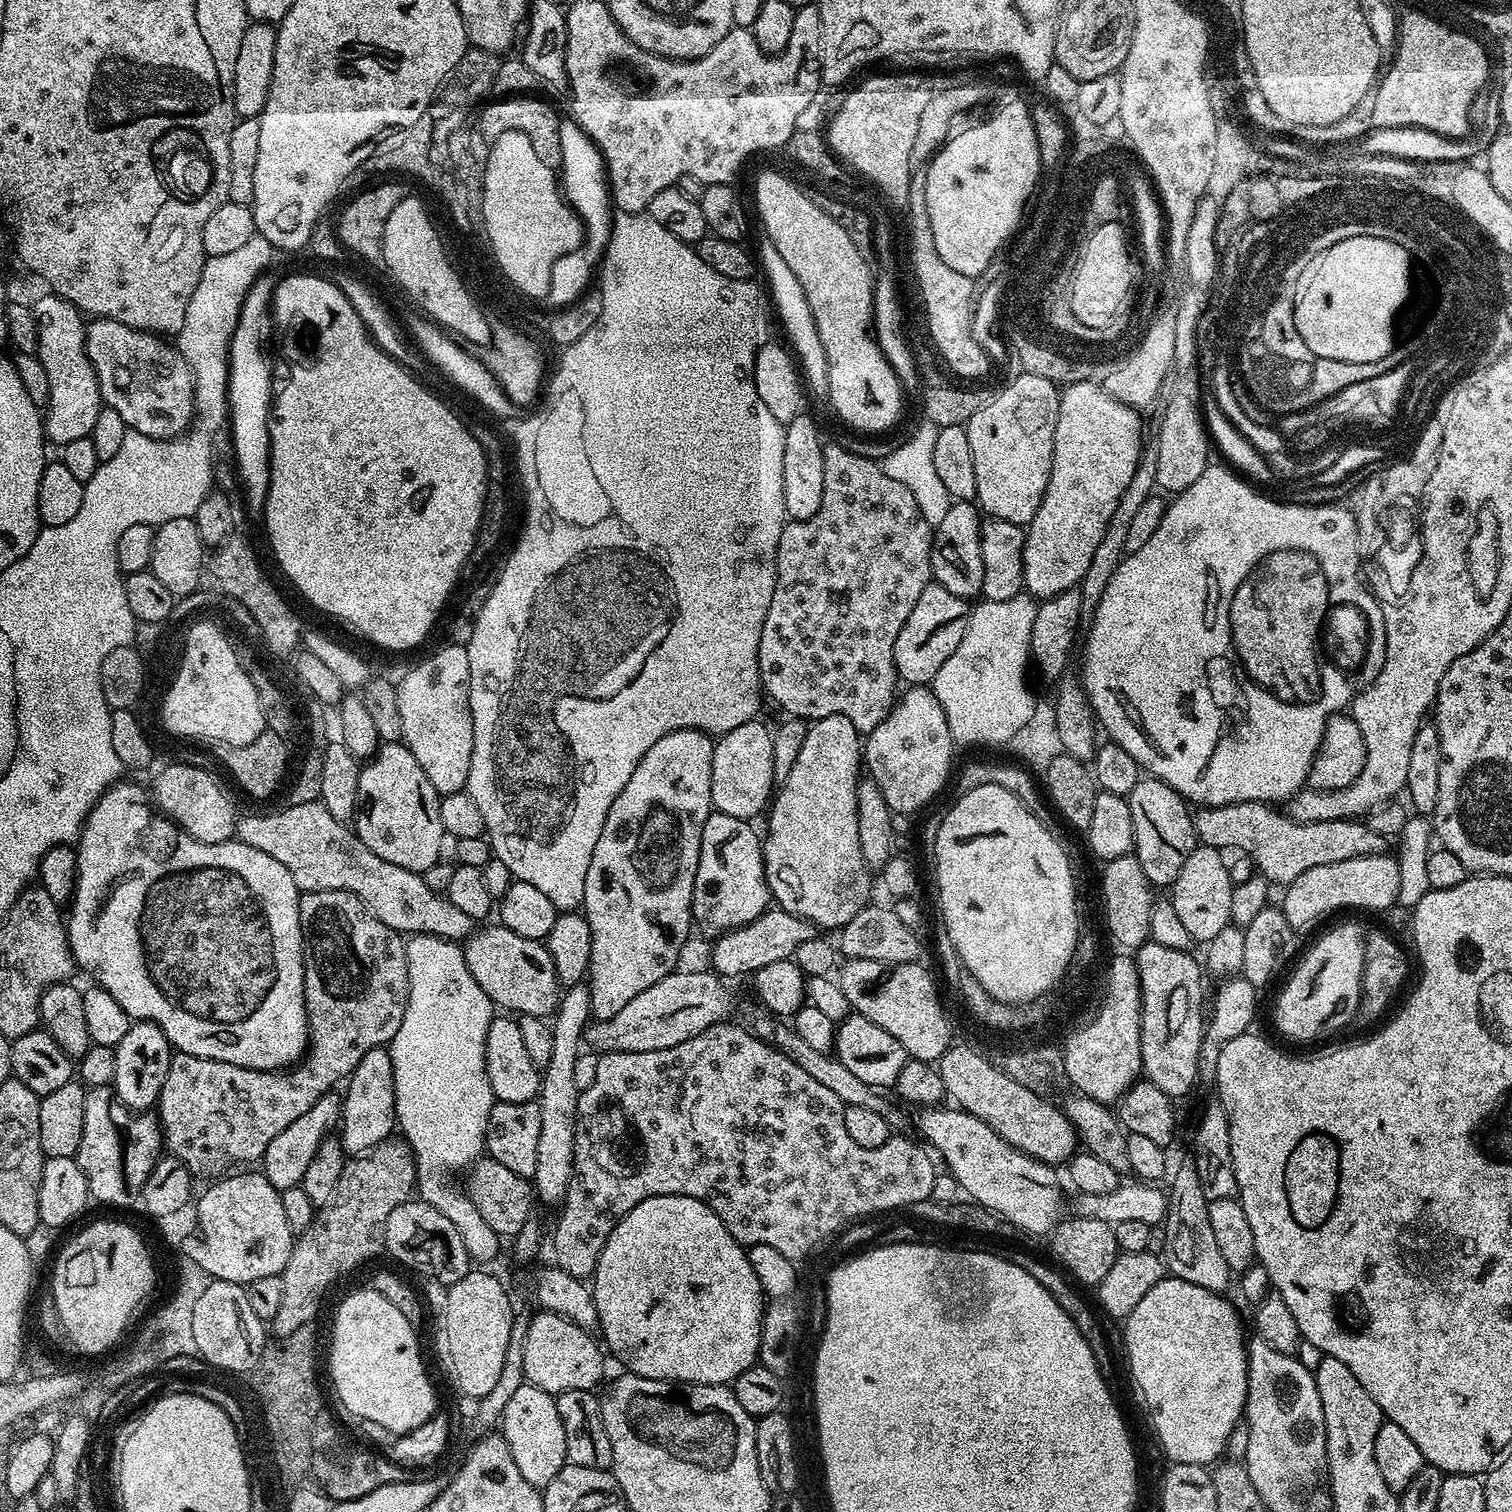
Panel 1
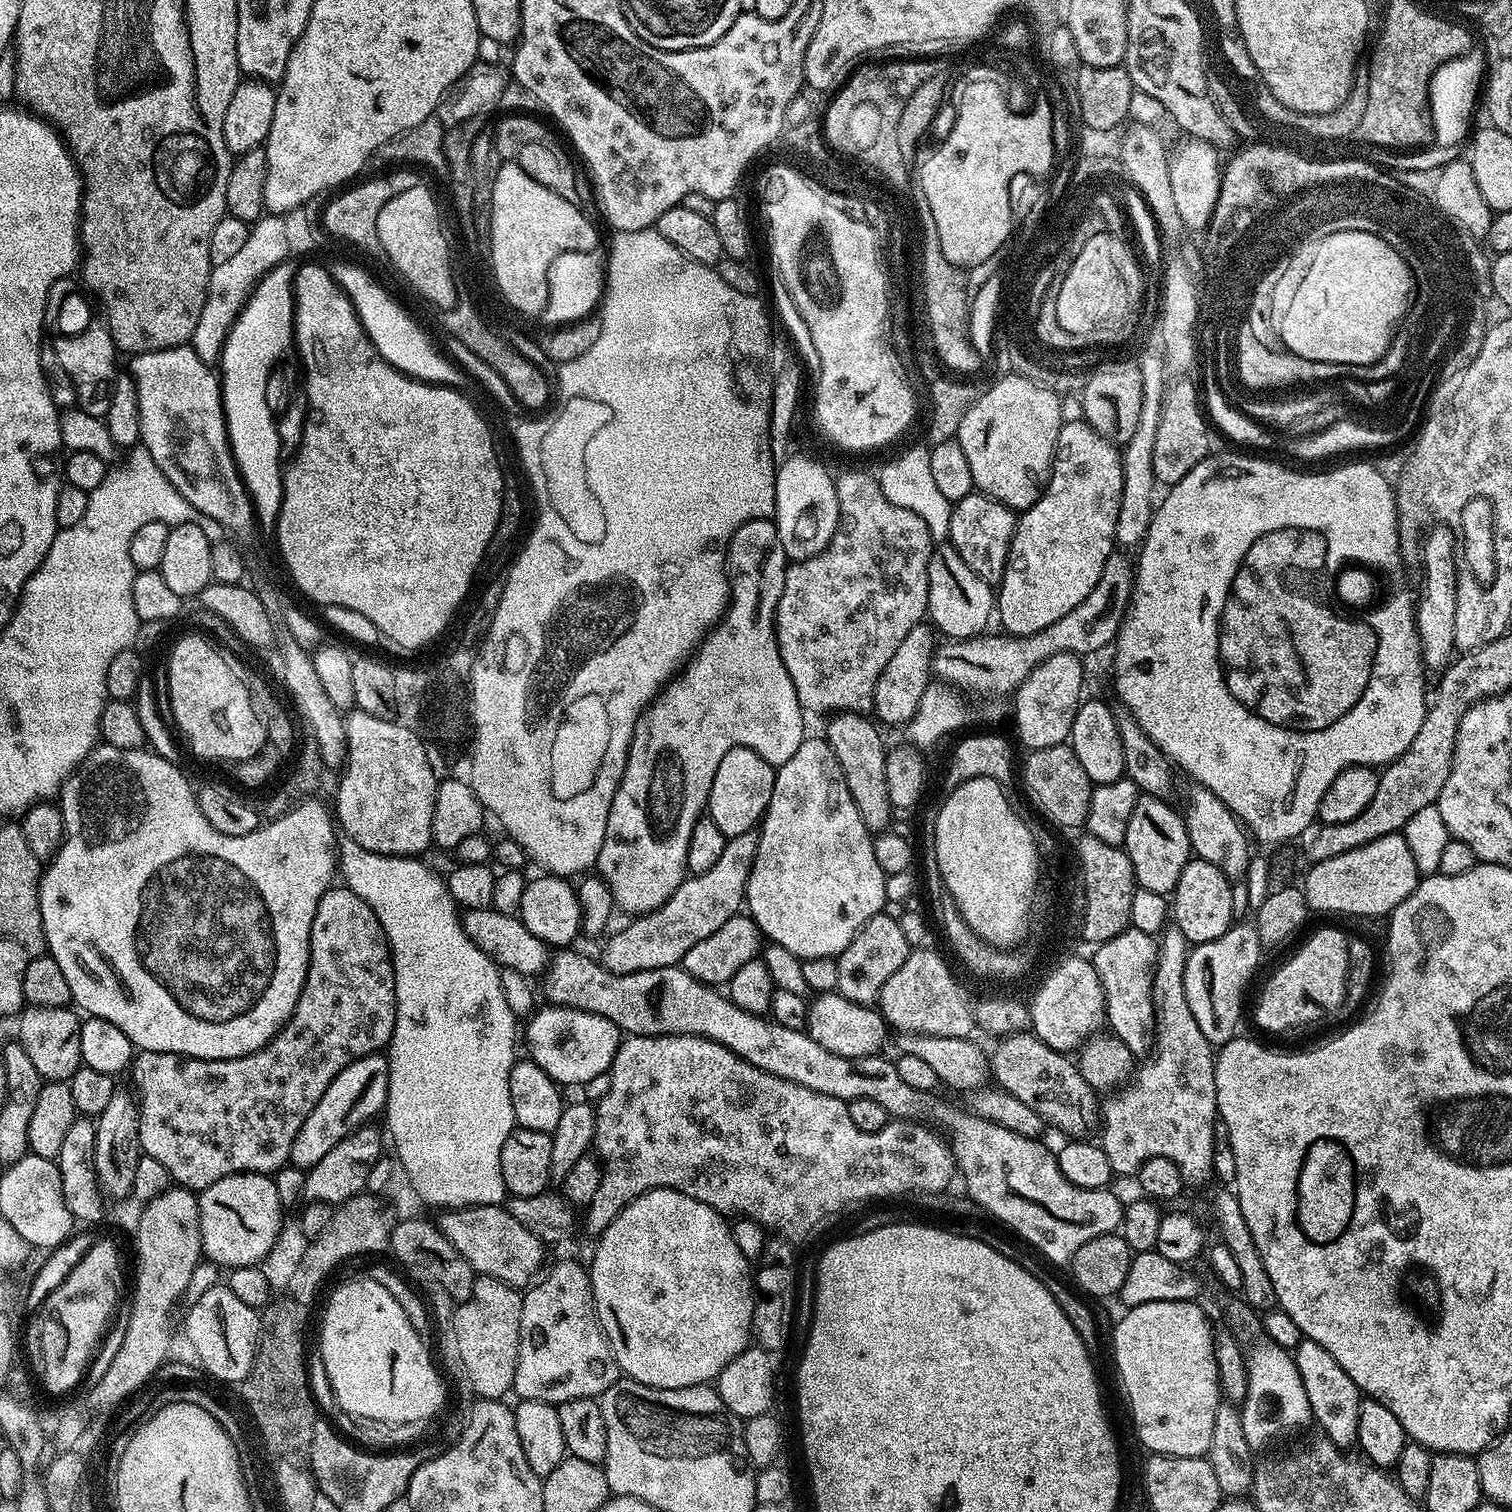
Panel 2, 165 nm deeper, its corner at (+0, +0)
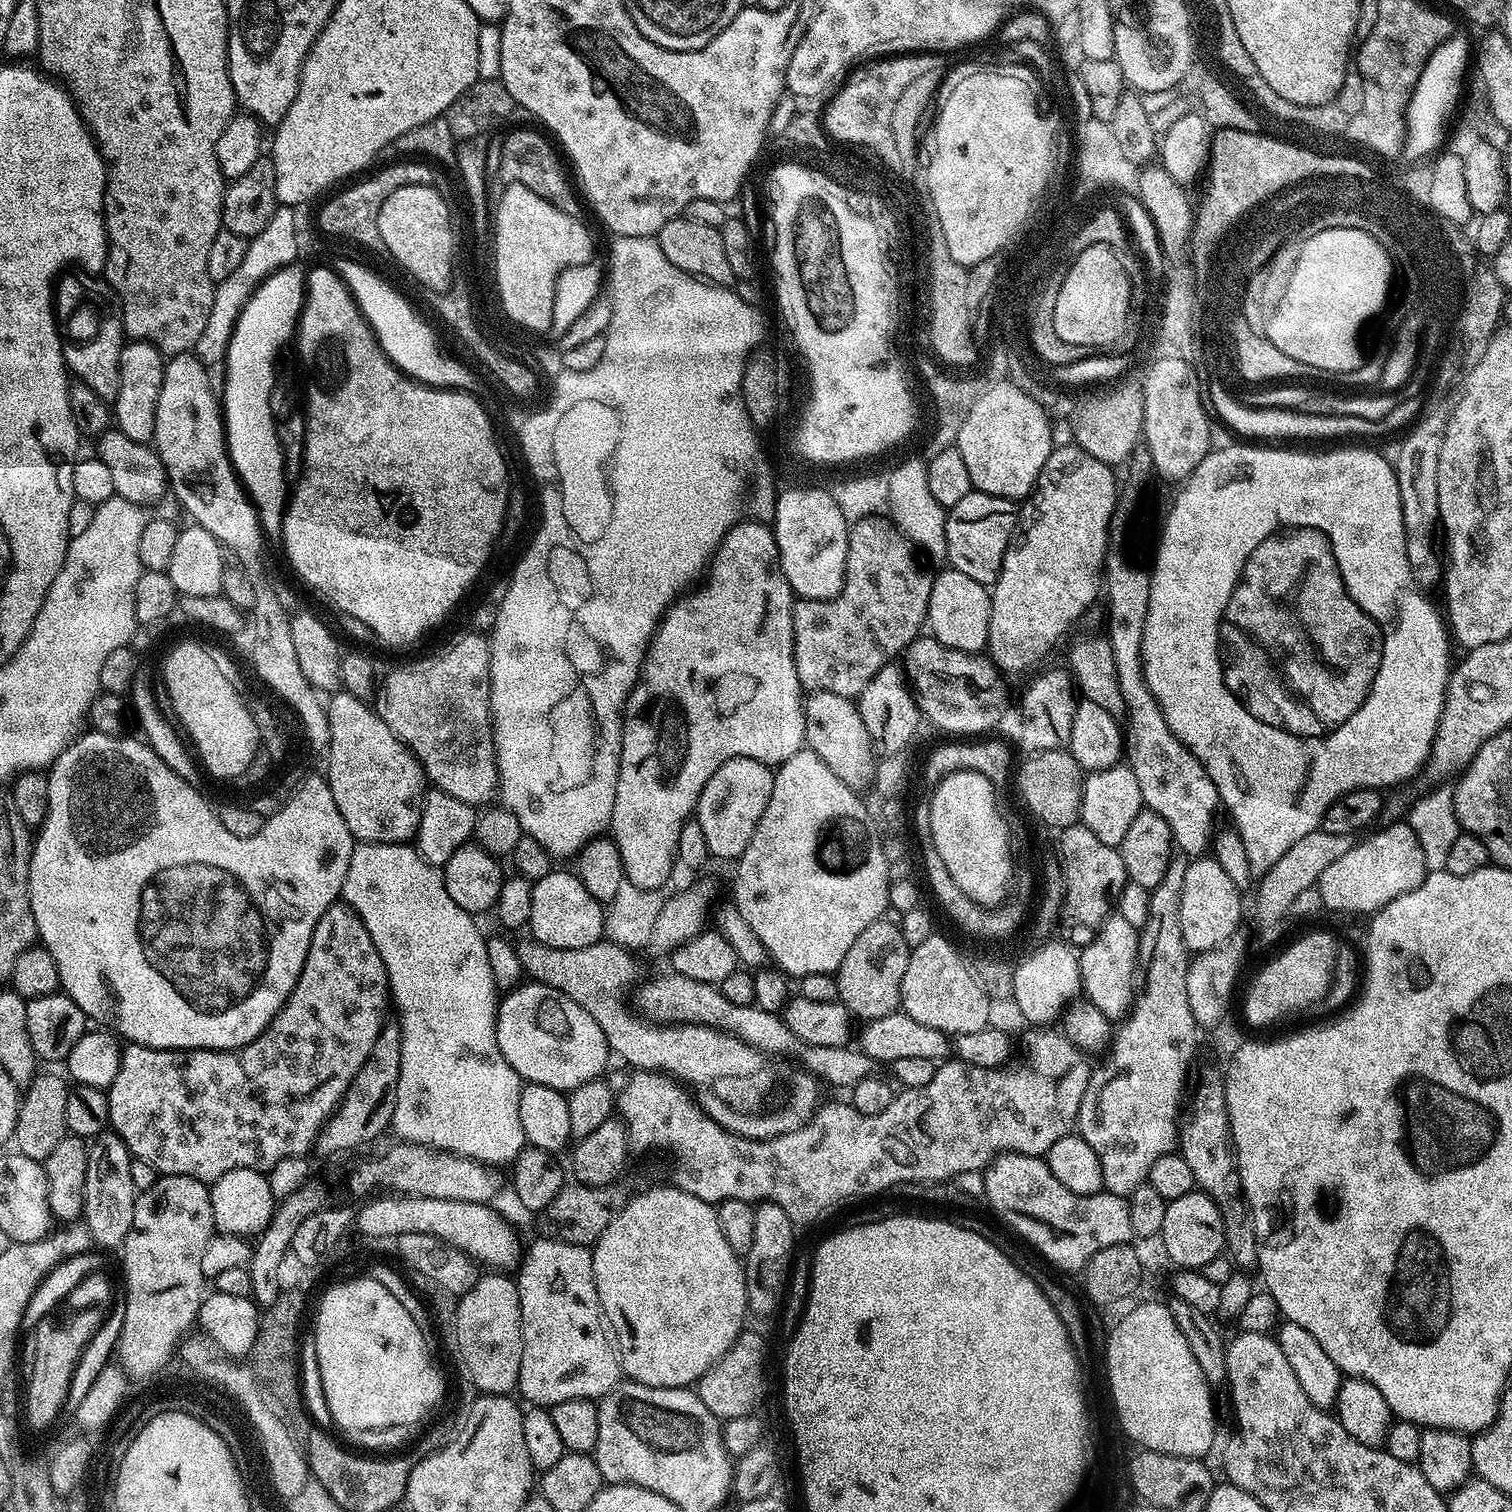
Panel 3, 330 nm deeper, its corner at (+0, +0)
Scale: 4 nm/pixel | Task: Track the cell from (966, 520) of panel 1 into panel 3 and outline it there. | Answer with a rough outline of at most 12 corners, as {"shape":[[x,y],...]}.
{"shape":[[948,566],[932,577],[926,624],[947,648],[988,646],[989,589]]}

